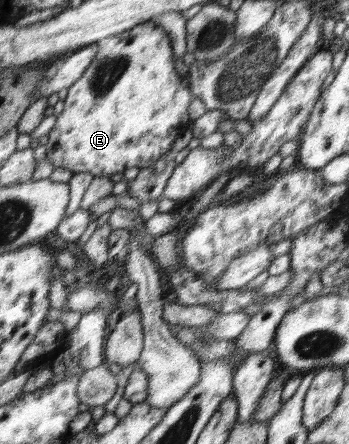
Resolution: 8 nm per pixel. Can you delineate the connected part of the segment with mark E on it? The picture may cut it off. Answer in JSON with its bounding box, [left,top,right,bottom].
[44,21,191,176]

